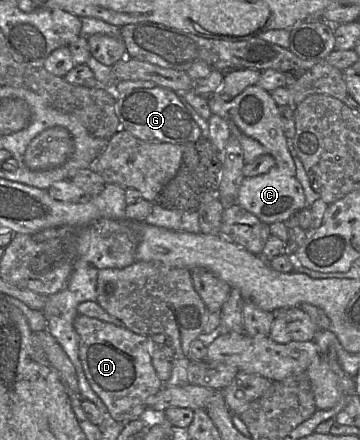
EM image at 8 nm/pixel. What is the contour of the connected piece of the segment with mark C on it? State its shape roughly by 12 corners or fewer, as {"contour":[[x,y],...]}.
{"contour":[[278,166],[245,178],[237,203],[268,225],[307,207]]}

